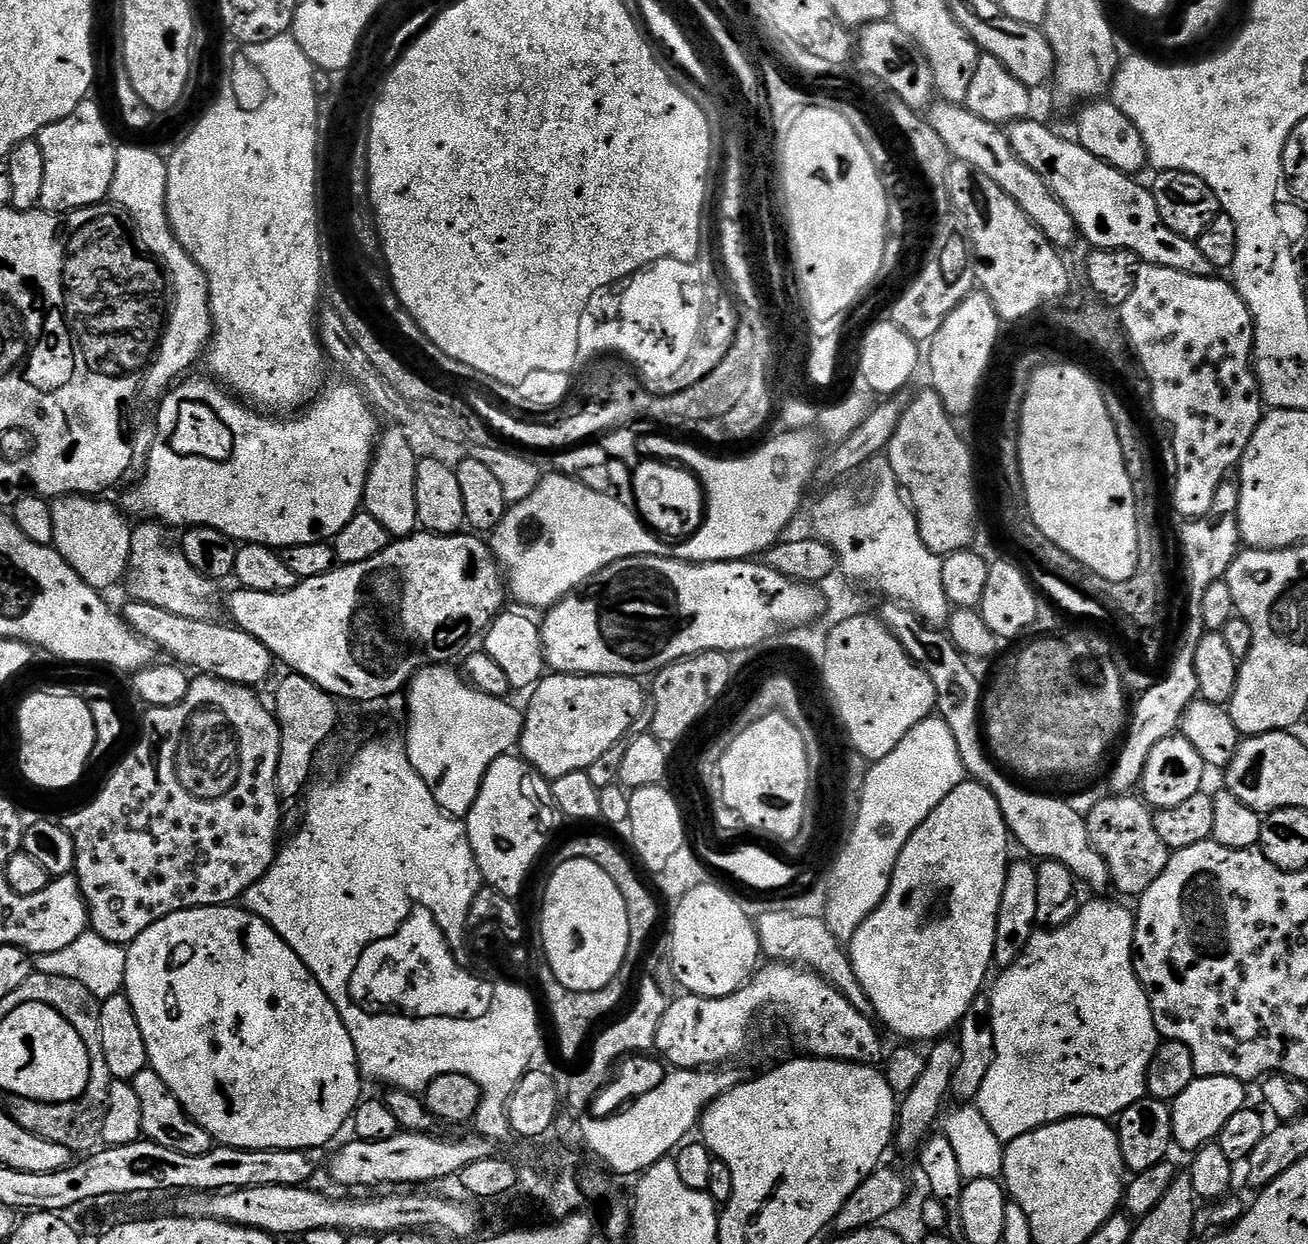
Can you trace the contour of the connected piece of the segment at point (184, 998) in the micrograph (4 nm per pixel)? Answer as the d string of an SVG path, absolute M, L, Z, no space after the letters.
M210 906L191 908L170 914L166 919L154 922L133 944L127 945L126 978L124 992L130 1006L134 1006L134 1018L142 1026L142 1038L146 1042L149 1065L170 1086L174 1098L186 1110L186 1114L198 1126L212 1135L217 1145L225 1148L249 1148L250 1150L298 1150L299 1148L324 1148L352 1119L352 1113L360 1105L360 1080L362 1073L356 1061L354 1042L326 990L318 986L314 974L290 950L290 946L260 916L243 906Z

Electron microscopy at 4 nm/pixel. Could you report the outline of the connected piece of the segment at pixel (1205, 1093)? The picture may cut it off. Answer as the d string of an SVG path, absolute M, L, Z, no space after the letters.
M1201 1076L1190 1082L1178 1098L1171 1101L1172 1139L1175 1147L1187 1154L1195 1154L1219 1137L1222 1126L1238 1110L1246 1107L1244 1100L1245 1081L1235 1080L1229 1076Z

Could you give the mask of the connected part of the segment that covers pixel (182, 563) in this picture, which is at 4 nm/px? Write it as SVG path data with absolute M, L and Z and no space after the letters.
M163 523L136 524L132 530L132 552L128 556L127 583L132 583L132 596L146 602L150 606L162 606L162 610L170 610L170 614L182 614L182 618L198 618L199 620L216 620L216 607L221 607L222 592L218 589L217 581L207 580L180 552L175 543L168 541L169 529Z

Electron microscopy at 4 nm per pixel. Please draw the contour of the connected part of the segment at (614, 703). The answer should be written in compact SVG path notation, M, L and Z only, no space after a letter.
M548 674L531 693L532 701L524 712L524 730L518 745L519 755L533 764L549 781L562 778L562 774L583 772L610 746L621 743L633 731L636 719L646 712L646 688L631 676L569 676Z

